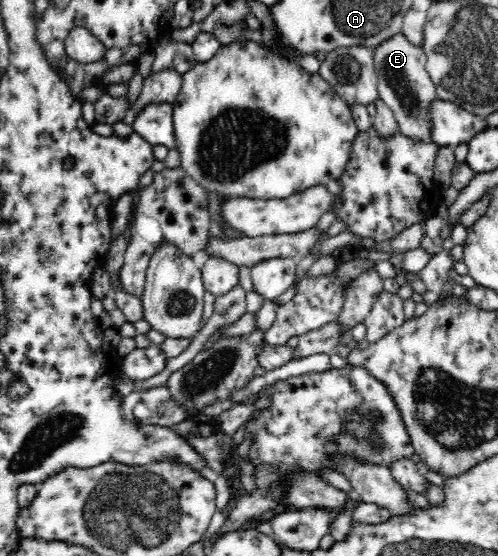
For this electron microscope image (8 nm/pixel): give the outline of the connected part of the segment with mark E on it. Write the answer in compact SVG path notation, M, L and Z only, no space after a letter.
M397 33L385 39L381 45L374 47L372 56L377 74L377 94L391 108L398 123L398 129L406 137L431 141L428 109L437 98L435 85L431 82L430 73L426 70L427 53L414 45L403 33Z

